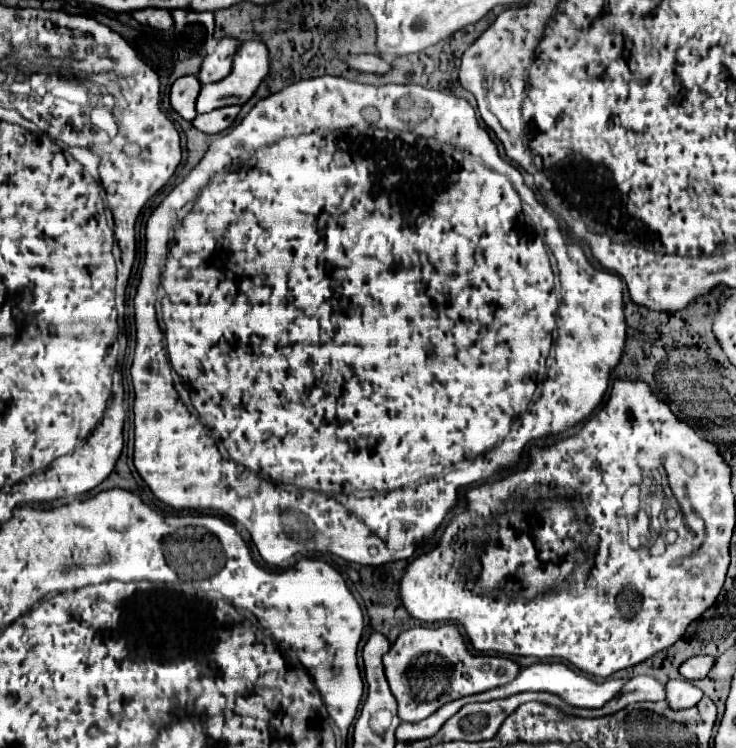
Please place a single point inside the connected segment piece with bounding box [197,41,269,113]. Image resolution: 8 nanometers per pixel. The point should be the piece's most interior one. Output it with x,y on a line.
251,65

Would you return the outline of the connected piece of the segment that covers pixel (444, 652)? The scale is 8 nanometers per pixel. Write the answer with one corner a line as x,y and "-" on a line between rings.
457,625
413,627
403,631
383,657
389,687
399,703
399,719
417,723
433,715
441,705
511,683
519,665
507,657
471,655

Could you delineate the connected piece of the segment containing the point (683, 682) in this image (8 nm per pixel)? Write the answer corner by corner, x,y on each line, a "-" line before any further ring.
673,679
667,683
667,701
671,709
689,709
701,701
703,691
687,679

